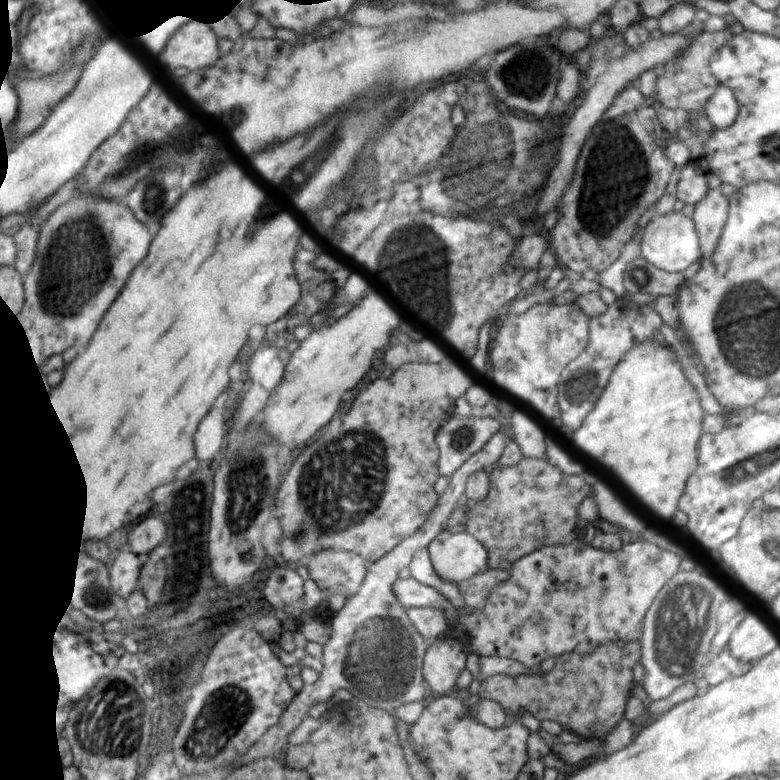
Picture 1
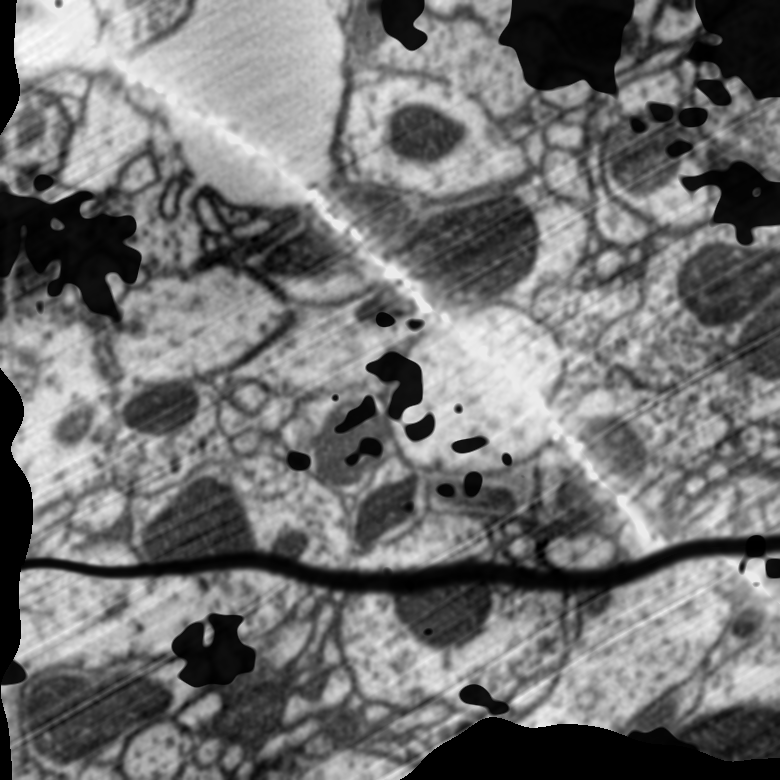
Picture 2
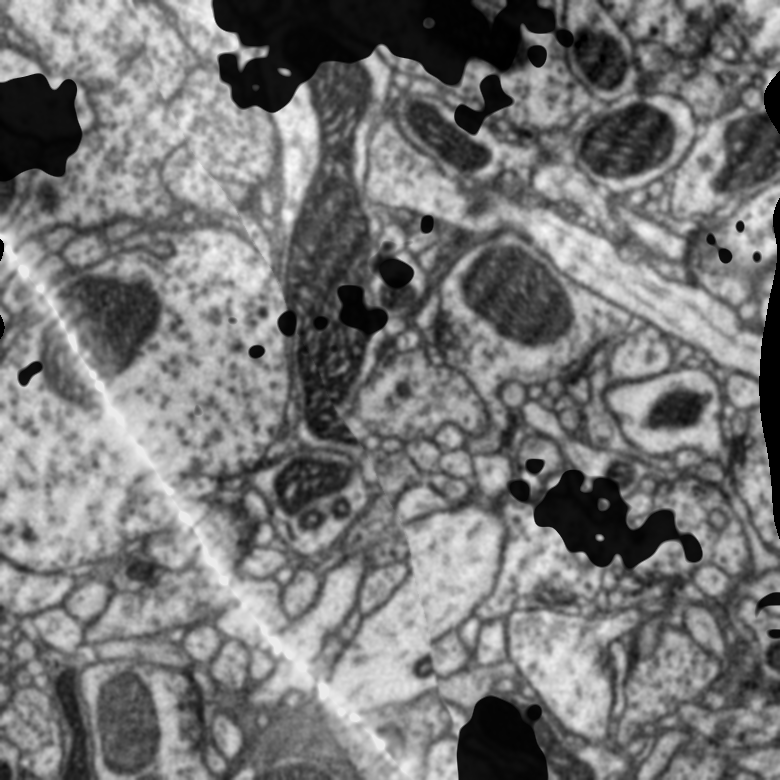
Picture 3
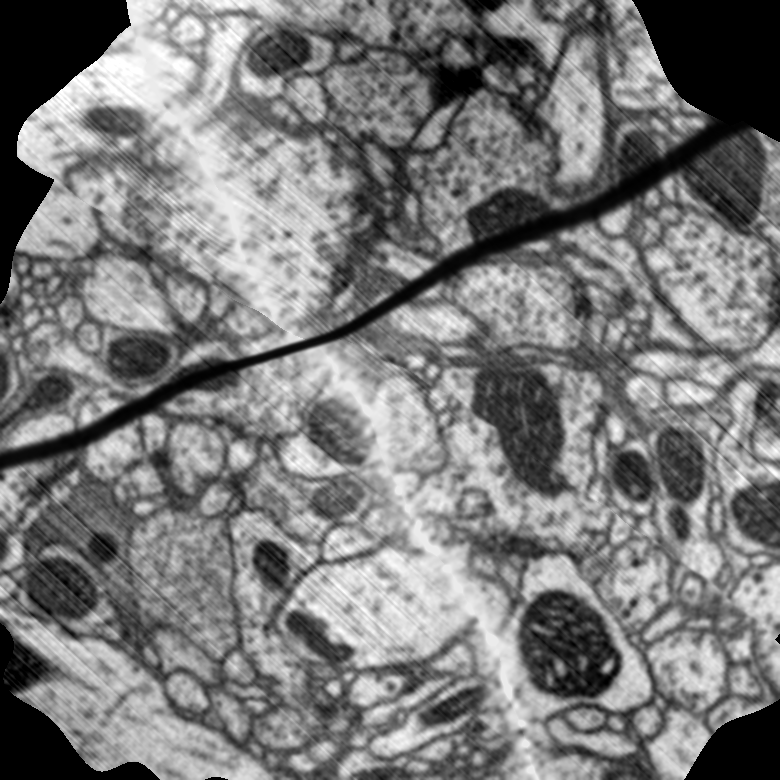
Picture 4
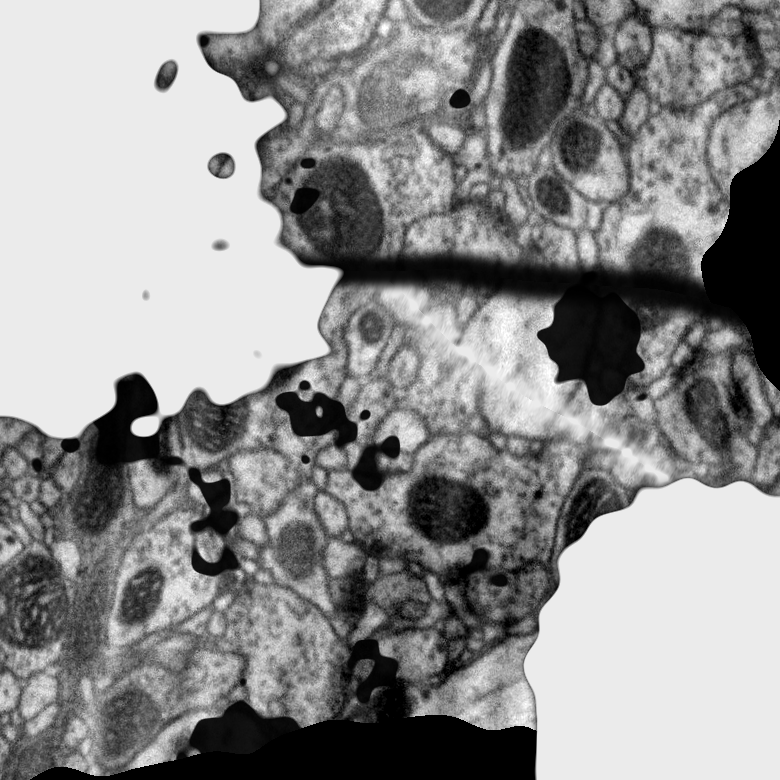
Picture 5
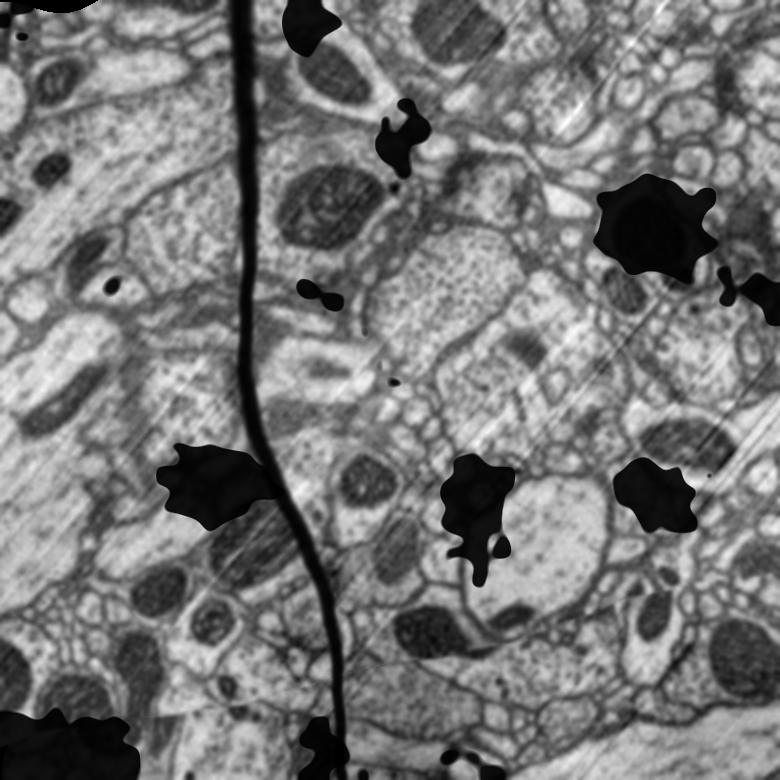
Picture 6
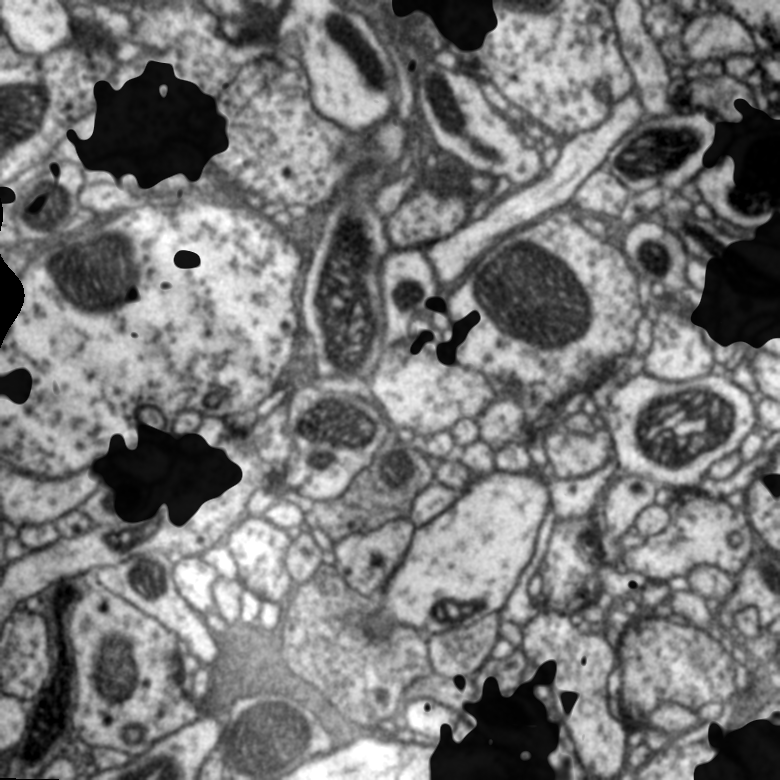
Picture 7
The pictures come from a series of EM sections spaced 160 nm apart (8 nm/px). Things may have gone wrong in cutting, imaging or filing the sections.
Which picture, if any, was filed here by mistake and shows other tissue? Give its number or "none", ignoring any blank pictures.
2

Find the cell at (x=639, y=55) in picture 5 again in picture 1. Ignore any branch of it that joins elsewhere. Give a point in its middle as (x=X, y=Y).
(x=721, y=109)

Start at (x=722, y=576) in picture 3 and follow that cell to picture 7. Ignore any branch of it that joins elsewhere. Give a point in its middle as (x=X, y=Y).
(x=706, y=581)

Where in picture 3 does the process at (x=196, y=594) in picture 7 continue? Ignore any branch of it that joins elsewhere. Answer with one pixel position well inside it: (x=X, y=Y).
(x=201, y=644)

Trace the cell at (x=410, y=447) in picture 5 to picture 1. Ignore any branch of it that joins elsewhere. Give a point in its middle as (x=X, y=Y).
(x=456, y=558)

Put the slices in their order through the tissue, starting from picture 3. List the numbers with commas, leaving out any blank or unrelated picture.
3, 7, 4, 6, 5, 1

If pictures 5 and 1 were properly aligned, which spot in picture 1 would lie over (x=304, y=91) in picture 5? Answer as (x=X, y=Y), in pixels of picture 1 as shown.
(x=388, y=177)

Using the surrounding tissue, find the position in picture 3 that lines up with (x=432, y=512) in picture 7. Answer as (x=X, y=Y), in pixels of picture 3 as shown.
(x=413, y=512)

